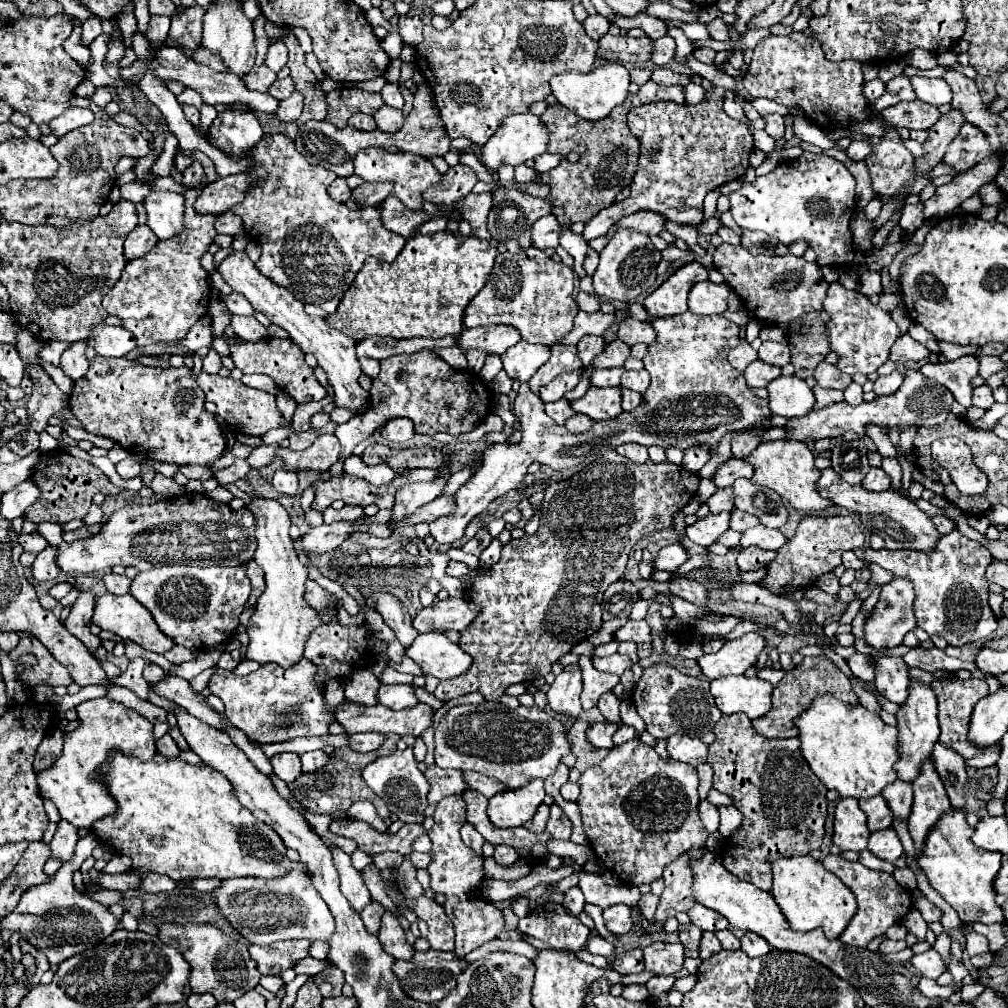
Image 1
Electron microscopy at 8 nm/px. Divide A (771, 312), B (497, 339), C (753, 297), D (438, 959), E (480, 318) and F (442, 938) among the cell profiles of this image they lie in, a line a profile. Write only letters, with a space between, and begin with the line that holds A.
A C
B
D
E
F

